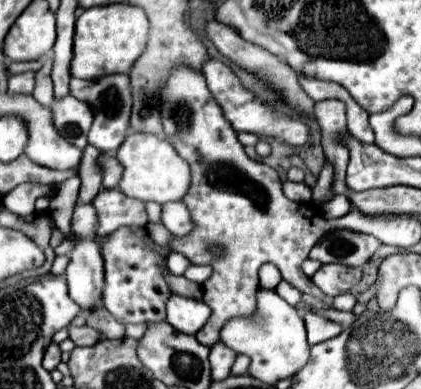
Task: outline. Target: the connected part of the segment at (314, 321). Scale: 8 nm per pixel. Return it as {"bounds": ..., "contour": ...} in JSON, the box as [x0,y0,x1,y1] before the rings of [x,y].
{"bounds":[303,312,343,344],"contour":[[[307,312],[303,320],[305,320],[305,326],[307,326],[309,344],[319,344],[323,340],[329,340],[331,336],[337,336],[343,330],[339,324],[323,318],[317,312]]]}

